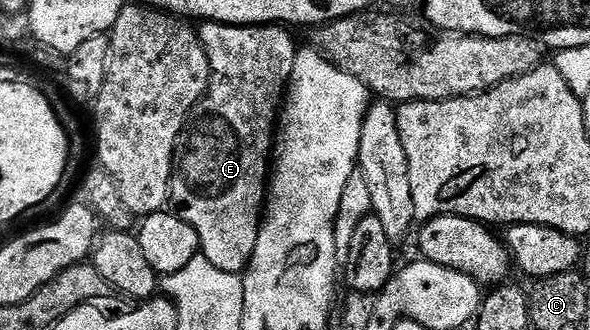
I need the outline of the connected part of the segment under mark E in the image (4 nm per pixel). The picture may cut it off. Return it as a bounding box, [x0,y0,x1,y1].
[169,21,296,275]

